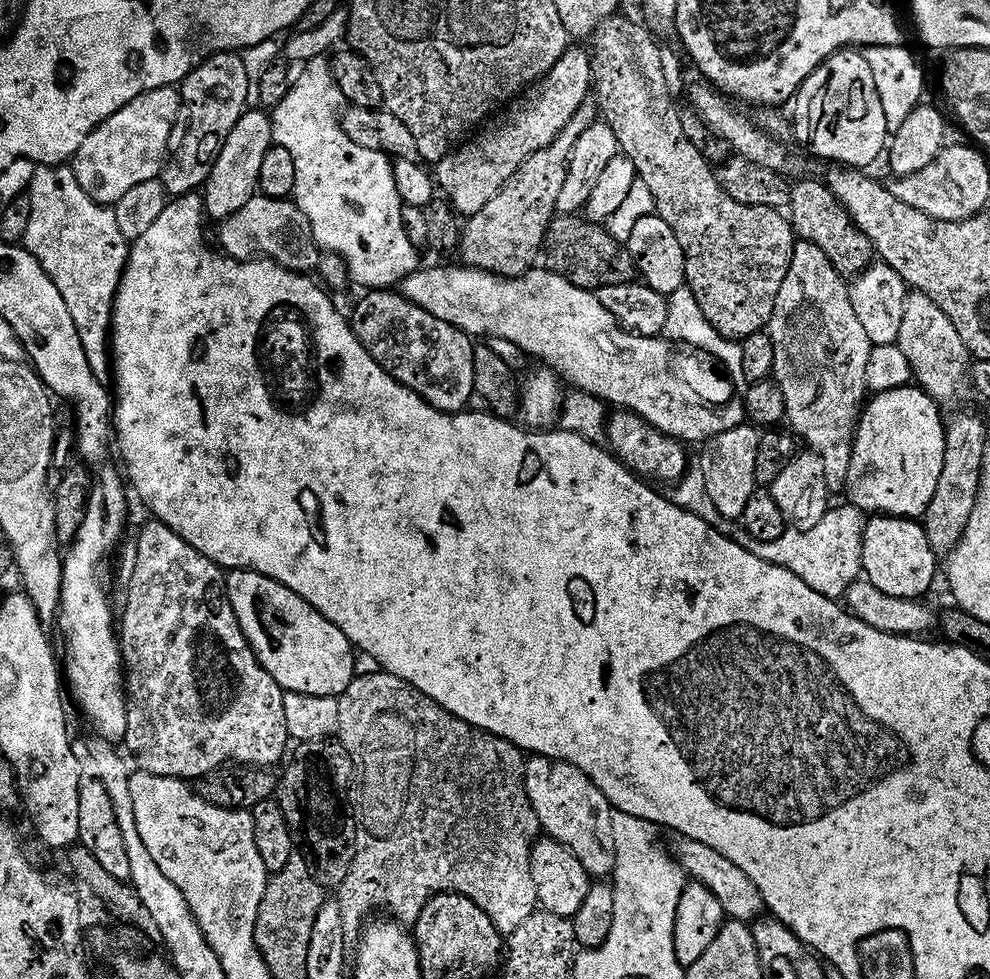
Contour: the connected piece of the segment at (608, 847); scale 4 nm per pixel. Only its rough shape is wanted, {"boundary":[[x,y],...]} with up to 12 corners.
{"boundary":[[532,756],[541,829],[593,878],[616,871],[612,803],[565,760]]}

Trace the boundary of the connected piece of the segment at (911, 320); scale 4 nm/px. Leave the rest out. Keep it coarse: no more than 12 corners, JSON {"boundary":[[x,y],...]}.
{"boundary":[[921,292],[904,301],[895,345],[941,409],[973,398],[954,322]]}

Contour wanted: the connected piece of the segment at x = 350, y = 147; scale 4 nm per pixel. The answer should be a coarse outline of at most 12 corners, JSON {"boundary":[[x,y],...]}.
{"boundary":[[325,57],[271,113],[292,196],[364,290],[421,267],[393,161],[342,127]]}

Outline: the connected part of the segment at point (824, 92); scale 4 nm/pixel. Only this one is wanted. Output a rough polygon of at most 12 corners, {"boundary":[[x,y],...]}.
{"boundary":[[831,56],[794,97],[794,136],[868,170],[890,143],[866,58]]}

